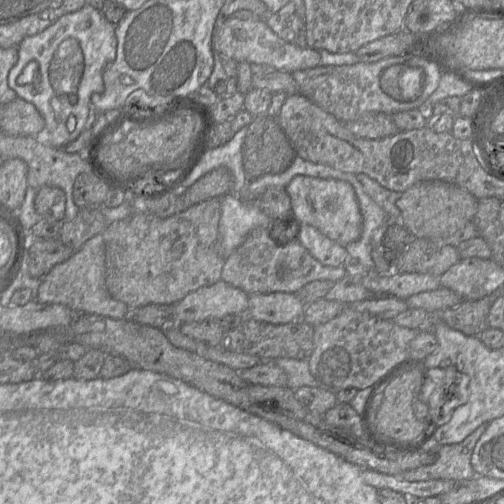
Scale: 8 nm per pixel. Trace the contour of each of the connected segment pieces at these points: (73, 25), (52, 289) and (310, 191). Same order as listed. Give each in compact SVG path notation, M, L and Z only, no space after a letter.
M87 5L76 12L65 14L54 24L46 28L39 34L26 37L18 46L18 61L8 74L8 86L17 94L17 96L33 104L45 120L45 128L49 134L49 144L56 148L63 148L74 141L83 131L89 116L89 102L92 94L102 94L104 92L103 72L105 68L113 63L117 51L117 38L115 35L115 25L109 22L101 10Z
M99 233L84 243L64 262L55 265L42 279L37 294L41 303L62 304L77 314L95 314L113 319L125 318L130 309L114 299L105 285L105 243Z
M297 175L285 188L290 197L292 216L300 224L315 227L329 239L346 246L359 239L362 215L353 187L345 181Z

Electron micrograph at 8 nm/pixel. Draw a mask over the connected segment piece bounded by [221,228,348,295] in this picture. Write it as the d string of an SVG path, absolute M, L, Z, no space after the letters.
M256 228L245 241L226 258L221 280L250 294L285 292L295 294L306 284L316 280L338 282L348 274L346 268L331 267L320 263L298 239L279 245L270 236L269 229Z

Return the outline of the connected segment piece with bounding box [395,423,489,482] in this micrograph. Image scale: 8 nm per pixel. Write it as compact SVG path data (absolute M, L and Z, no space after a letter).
M489 423L481 424L463 441L456 444L442 445L437 452L434 463L407 470L398 476L411 482L434 479L447 479L457 482L466 482L475 477L471 465L473 449L484 434Z

